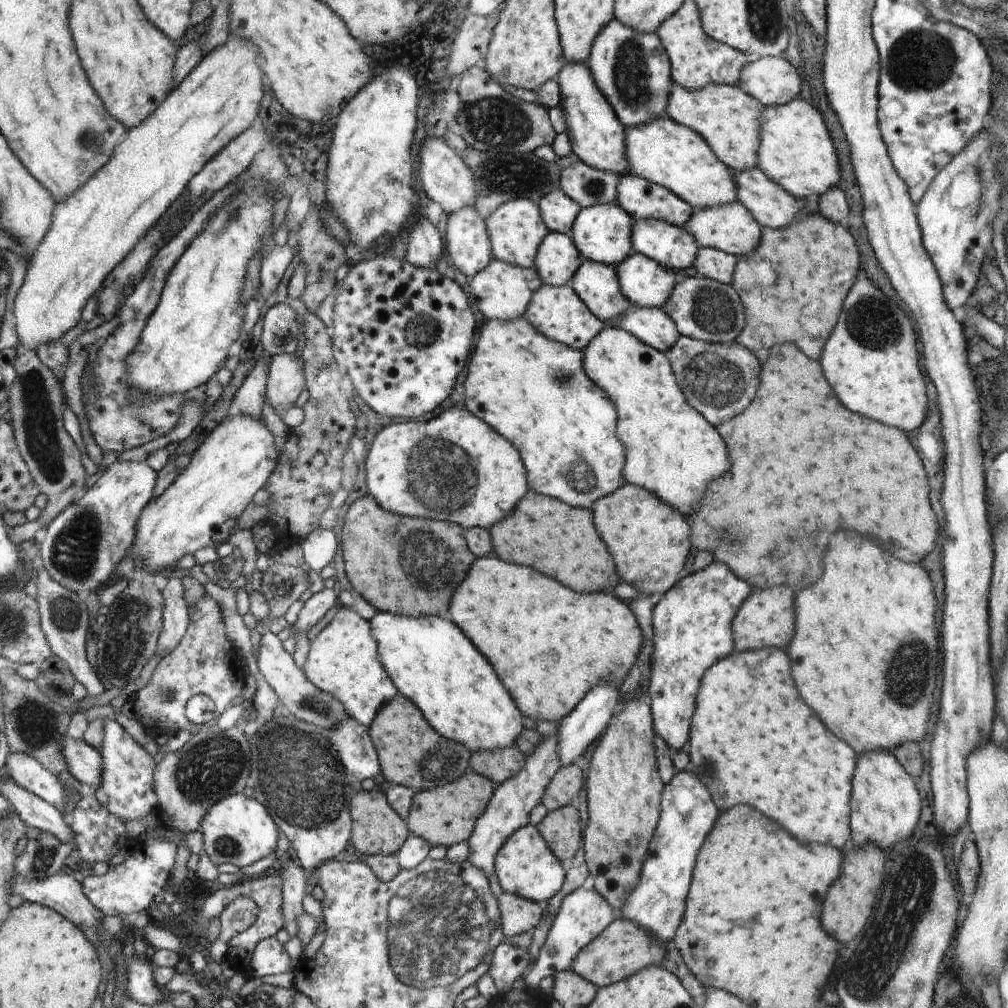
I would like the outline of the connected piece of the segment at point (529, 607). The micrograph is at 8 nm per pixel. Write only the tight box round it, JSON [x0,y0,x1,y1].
[450,554,643,722]

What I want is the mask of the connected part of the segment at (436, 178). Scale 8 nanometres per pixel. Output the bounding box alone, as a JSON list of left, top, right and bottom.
[419,136,477,215]

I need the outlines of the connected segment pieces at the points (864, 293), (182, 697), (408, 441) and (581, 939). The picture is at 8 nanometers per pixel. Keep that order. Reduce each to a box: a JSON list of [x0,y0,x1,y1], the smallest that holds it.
[[819,280,928,430],[131,592,242,736],[365,406,530,531],[521,886,615,990]]

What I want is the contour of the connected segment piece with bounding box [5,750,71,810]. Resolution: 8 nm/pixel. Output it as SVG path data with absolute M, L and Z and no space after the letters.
M11 750L5 767L19 785L51 802L56 808L65 810L70 795L58 780L56 772L50 772L37 758Z

